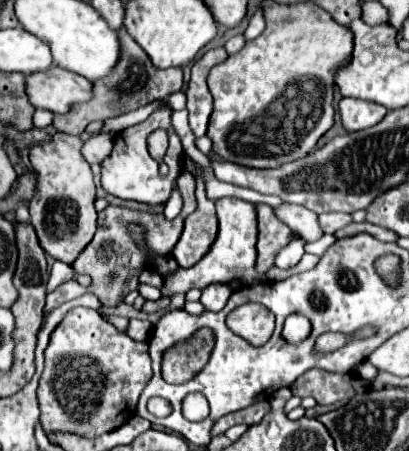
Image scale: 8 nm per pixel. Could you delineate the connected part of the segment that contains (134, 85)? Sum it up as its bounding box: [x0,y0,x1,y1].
[52,28,182,134]

